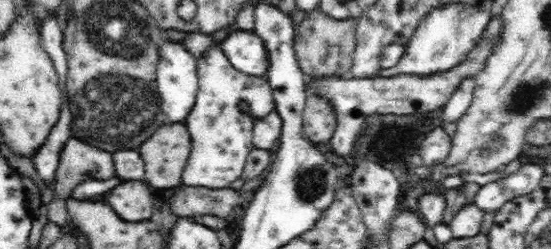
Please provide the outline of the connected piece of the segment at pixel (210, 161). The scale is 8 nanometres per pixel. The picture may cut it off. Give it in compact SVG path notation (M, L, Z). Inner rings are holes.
M213 41L197 61L199 86L190 115L184 121L191 136L192 149L182 174L182 185L227 188L240 178L248 153L254 150L253 127L256 120L269 115L275 107L272 86L267 78L250 76L238 71L227 59L221 41ZM246 101L250 115L240 113L238 103Z

